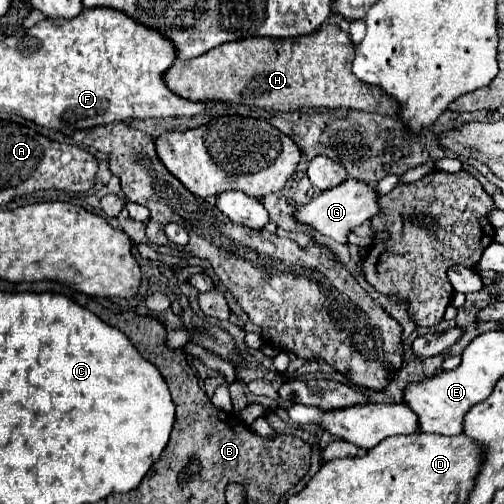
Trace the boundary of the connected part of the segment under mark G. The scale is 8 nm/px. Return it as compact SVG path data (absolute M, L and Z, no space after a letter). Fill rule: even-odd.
M347 178L339 186L321 192L315 200L311 200L305 206L301 206L295 212L295 218L299 222L303 222L303 224L315 226L321 234L333 238L335 242L345 244L351 228L355 228L355 226L359 226L359 224L363 224L367 220L373 220L379 212L381 212L381 208L379 208L377 190L371 188L367 182L359 182L359 180L353 180L353 178Z

